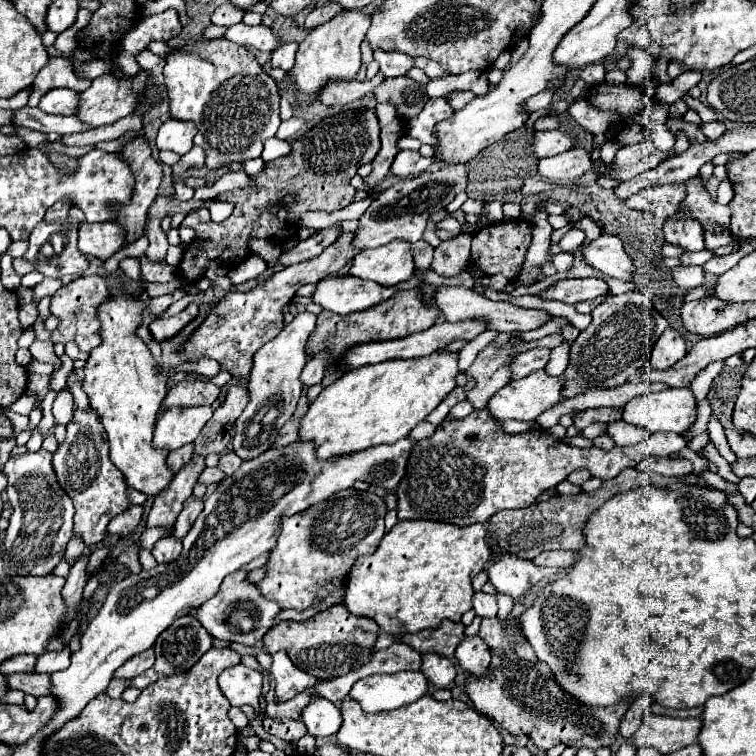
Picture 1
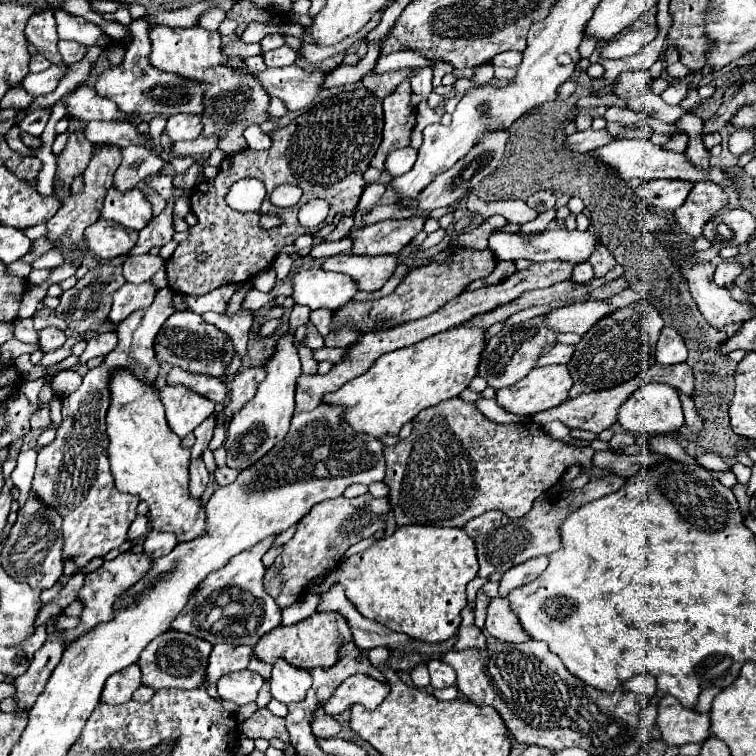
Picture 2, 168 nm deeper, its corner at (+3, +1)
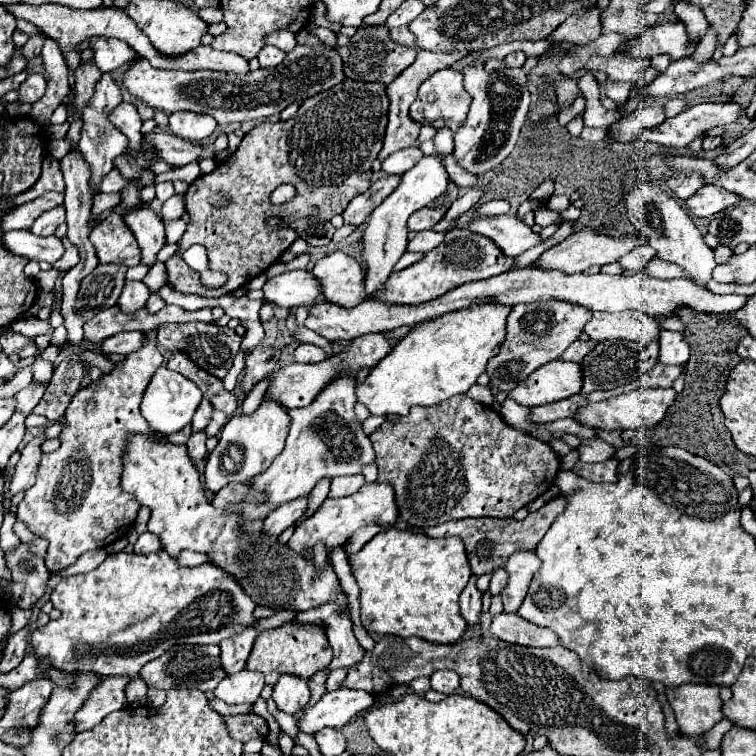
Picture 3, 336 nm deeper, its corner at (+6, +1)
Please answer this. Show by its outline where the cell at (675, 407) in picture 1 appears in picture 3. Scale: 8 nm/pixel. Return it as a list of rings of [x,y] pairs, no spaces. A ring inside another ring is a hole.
[[[637,388],[633,392],[621,394],[621,396],[613,396],[605,402],[597,402],[597,404],[589,404],[585,408],[579,410],[577,414],[577,422],[593,426],[593,428],[601,428],[601,430],[637,430],[637,428],[655,428],[667,414],[667,408],[673,404],[675,400],[675,390],[673,388]]]

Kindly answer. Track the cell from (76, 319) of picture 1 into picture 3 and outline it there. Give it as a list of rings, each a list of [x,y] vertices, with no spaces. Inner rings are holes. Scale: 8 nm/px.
[[[99,264],[83,282],[77,294],[77,308],[87,322],[97,312],[115,306],[123,288],[127,268],[123,264]]]

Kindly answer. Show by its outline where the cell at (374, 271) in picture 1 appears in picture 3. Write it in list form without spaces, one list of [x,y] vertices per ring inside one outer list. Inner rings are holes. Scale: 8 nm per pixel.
[[[333,252],[319,258],[313,266],[313,274],[321,280],[327,302],[351,308],[367,300],[365,268],[345,252]]]

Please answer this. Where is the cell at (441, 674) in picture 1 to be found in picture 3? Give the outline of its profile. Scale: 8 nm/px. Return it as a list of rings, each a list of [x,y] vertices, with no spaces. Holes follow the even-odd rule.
[[[437,670],[431,674],[431,688],[443,694],[453,694],[459,688],[459,676],[453,670]]]

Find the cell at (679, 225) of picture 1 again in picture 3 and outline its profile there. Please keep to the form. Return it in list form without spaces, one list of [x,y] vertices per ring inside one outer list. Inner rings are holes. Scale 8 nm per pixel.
[[[705,184],[697,190],[689,200],[685,200],[685,208],[693,218],[711,218],[717,212],[737,204],[741,198],[737,194],[731,194],[719,186]]]

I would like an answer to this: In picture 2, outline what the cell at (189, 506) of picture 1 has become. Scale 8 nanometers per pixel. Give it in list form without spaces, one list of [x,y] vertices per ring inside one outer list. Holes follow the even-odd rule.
[[[202,456],[200,458],[194,458],[192,464],[190,464],[190,494],[200,498],[204,494],[204,488],[208,484],[208,470],[204,466],[204,460]]]

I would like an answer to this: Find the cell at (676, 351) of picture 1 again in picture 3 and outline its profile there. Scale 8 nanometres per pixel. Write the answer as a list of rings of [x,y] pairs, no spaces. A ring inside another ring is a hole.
[[[661,330],[659,334],[659,362],[683,366],[689,360],[689,344],[681,332]]]

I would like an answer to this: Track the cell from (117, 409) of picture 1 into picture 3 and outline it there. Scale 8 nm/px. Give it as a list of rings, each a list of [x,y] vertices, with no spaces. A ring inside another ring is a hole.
[[[133,434],[127,436],[125,456],[121,460],[121,490],[133,494],[151,510],[147,528],[149,532],[161,536],[169,556],[177,558],[177,552],[183,548],[209,554],[211,562],[233,574],[259,606],[269,606],[273,610],[297,608],[303,612],[333,602],[341,608],[345,604],[345,614],[349,616],[349,598],[343,592],[333,568],[315,576],[311,562],[305,562],[299,554],[281,546],[277,538],[267,538],[263,534],[263,520],[241,522],[237,516],[227,516],[223,510],[213,508],[211,502],[205,500],[199,472],[189,460],[185,446],[175,446],[167,440],[159,442],[155,434]]]

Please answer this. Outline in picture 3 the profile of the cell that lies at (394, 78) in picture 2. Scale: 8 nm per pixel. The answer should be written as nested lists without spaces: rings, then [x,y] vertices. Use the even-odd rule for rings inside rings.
[[[383,26],[377,28],[361,28],[357,36],[351,38],[351,44],[345,48],[339,48],[341,58],[343,58],[343,70],[347,78],[359,80],[359,82],[381,82],[381,84],[391,84],[393,78],[397,78],[407,66],[413,64],[415,60],[415,50],[413,48],[403,48],[395,42],[391,42],[389,32]]]

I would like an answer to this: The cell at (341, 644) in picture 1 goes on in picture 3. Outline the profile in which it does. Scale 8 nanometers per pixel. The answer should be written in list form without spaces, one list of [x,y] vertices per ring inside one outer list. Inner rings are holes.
[[[291,622],[277,630],[259,632],[245,668],[261,672],[265,676],[265,682],[273,686],[281,674],[311,678],[317,670],[323,670],[329,666],[331,656],[333,656],[333,650],[329,648],[329,642],[325,640],[325,628],[321,628],[321,624]]]

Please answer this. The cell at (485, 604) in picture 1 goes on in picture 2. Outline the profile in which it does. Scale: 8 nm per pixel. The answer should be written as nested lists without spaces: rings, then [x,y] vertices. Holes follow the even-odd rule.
[[[492,598],[488,606],[488,618],[486,618],[486,630],[504,642],[528,642],[530,636],[520,626],[516,614],[510,610],[508,600],[504,598]]]

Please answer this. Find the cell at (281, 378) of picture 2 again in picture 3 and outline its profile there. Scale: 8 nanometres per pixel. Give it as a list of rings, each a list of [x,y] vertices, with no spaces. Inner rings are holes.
[[[269,394],[263,396],[259,408],[253,414],[233,416],[221,430],[217,448],[207,456],[205,482],[211,492],[217,492],[229,482],[245,484],[259,472],[263,472],[285,446],[285,436],[289,434],[289,410]]]

